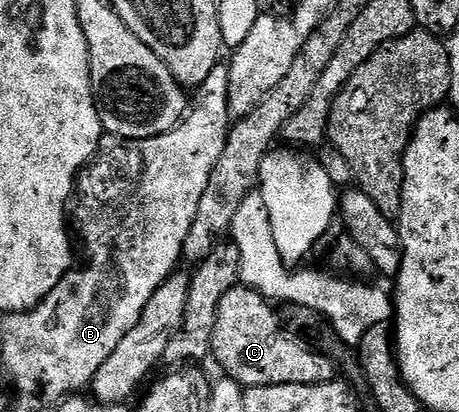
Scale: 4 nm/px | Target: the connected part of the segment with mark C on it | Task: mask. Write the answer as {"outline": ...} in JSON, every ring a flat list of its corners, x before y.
{"outline":[[238,284,222,296,218,316,214,320,211,357,223,373,241,386,273,386,274,384,326,384,337,381,337,363,324,354,308,358,309,351,287,333,269,299,251,286]]}

